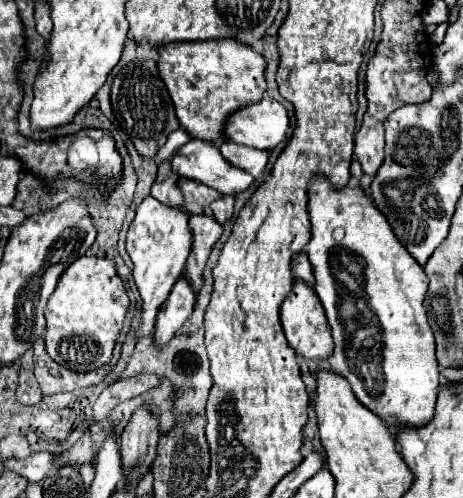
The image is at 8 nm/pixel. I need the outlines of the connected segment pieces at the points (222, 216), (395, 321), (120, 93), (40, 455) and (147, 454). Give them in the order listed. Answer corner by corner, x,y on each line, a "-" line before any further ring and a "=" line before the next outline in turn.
222,194
222,198
218,198
216,202
210,204
210,210
212,210
214,218
216,218
220,224
224,224
224,222
230,220
230,216
232,216
232,210
234,210
234,196
=
316,174
308,184
308,216
312,236
306,244
306,254
316,280
314,290
326,310
334,336
334,354
328,358
330,368
350,382
360,404
382,418
392,432
428,424
434,418
440,372
434,354
434,334
424,310
428,288
424,268
398,242
372,196
360,186
336,188
326,176
=
136,58
124,64
118,74
114,72
112,88
110,88
110,104
120,128
128,134
138,154
144,158
154,158
156,152
166,144
168,134
180,126
174,114
174,104
158,74
156,60
152,58
144,58
144,60
=
32,452
24,460
4,460
4,468
16,472
28,482
40,482
52,470
54,456
50,452
=
138,406
132,414
132,420
124,428
120,436
120,452
124,470
134,464
134,460
142,460
142,464
152,464
156,456
156,444
160,438
158,420
148,406

